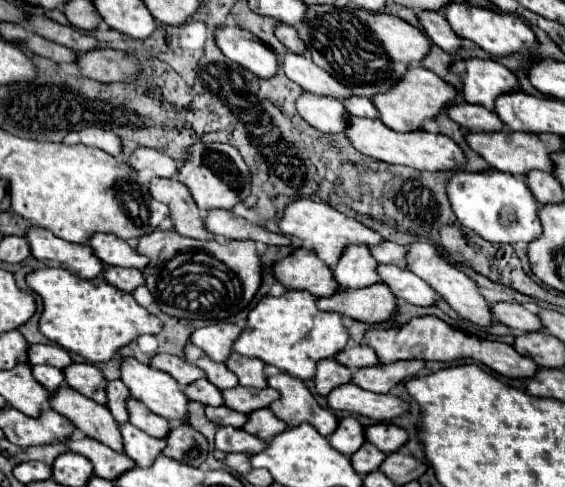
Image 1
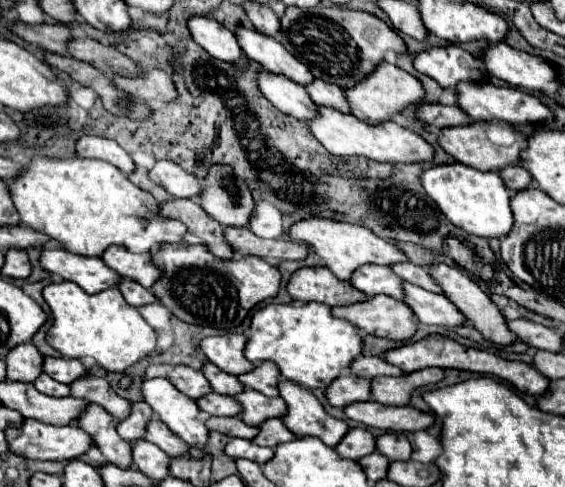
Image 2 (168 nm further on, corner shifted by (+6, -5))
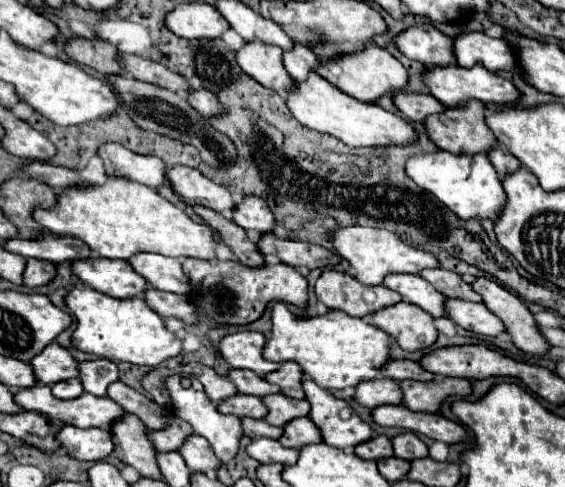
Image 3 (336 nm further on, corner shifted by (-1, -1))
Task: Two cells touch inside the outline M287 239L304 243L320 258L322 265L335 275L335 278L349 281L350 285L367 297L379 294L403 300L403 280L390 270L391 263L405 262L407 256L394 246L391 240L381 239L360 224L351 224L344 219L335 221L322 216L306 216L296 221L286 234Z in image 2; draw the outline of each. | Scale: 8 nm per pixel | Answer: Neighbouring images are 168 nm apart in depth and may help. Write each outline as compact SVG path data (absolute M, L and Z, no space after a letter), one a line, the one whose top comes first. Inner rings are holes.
M306 216L296 221L286 234L287 239L304 243L320 258L322 265L335 275L335 278L349 281L354 270L364 264L390 266L391 263L405 262L407 256L394 246L391 240L381 239L360 224L351 224L344 219L335 221L322 216Z
M364 264L357 268L349 279L350 285L367 297L384 294L398 300L404 298L402 282L389 266L375 264Z

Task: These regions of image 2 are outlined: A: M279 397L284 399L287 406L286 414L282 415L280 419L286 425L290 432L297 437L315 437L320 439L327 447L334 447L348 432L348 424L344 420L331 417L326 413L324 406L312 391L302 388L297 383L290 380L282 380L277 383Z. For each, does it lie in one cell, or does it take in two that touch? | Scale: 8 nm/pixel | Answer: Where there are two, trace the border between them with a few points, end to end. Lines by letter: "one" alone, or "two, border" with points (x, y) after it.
A: one

